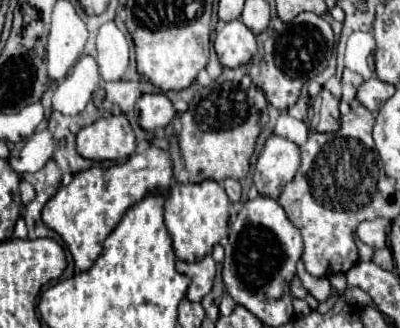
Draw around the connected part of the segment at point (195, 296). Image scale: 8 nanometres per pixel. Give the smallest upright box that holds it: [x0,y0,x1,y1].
[177,256,215,302]

